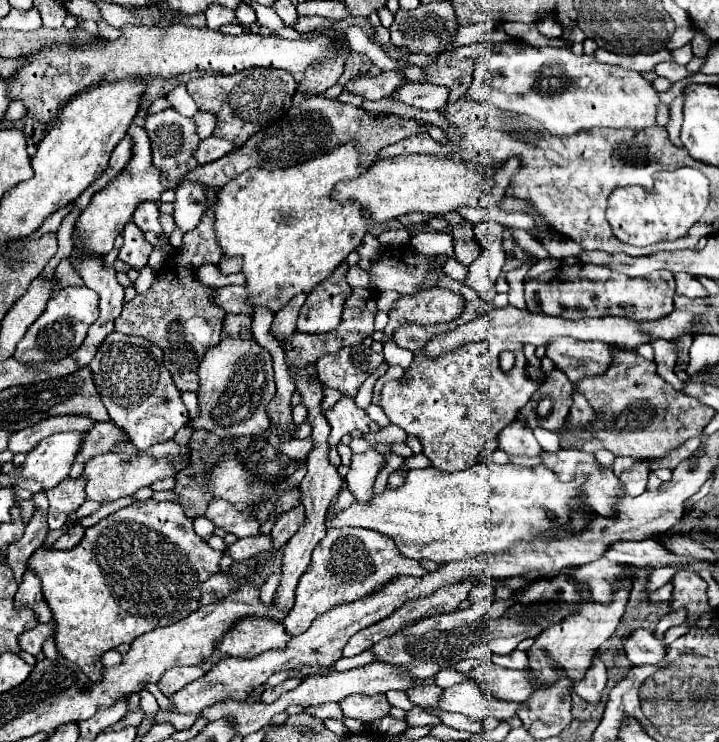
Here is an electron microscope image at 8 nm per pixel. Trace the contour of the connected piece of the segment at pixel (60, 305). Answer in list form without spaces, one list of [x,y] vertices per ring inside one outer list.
[[[66,287],[48,301],[44,313],[28,327],[16,345],[14,357],[20,361],[58,361],[70,355],[84,341],[90,325],[98,319],[98,293],[88,287]]]

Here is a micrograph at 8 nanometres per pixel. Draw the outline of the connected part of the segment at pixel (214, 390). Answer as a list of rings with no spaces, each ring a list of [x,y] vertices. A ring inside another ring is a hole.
[[[242,331],[238,337],[224,337],[218,345],[206,351],[198,367],[200,415],[188,423],[190,427],[206,429],[220,437],[252,437],[256,433],[264,433],[266,427],[270,427],[268,403],[274,399],[276,393],[272,355],[250,337],[252,331]]]

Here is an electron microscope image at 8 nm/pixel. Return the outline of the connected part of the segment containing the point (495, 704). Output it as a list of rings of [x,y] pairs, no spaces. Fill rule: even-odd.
[[[466,679],[458,685],[452,685],[444,689],[442,693],[442,703],[438,709],[442,711],[452,711],[452,713],[464,713],[470,715],[472,719],[486,719],[486,717],[496,717],[496,719],[510,719],[522,709],[524,703],[518,701],[506,701],[506,699],[488,699],[482,693],[482,687],[478,685],[476,679]]]

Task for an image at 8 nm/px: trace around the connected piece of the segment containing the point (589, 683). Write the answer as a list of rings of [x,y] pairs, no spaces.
[[[592,663],[584,677],[574,683],[574,691],[586,699],[586,701],[598,701],[598,695],[602,693],[606,685],[606,667],[604,663]]]

